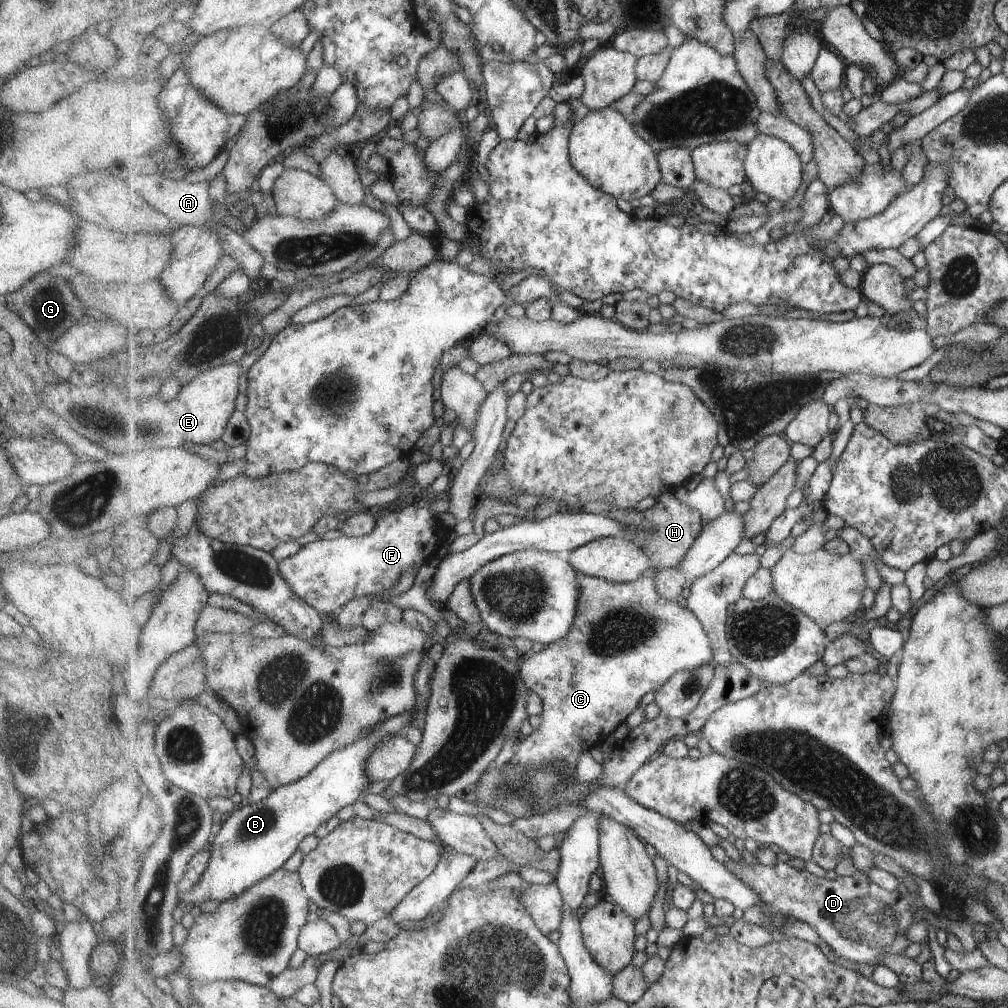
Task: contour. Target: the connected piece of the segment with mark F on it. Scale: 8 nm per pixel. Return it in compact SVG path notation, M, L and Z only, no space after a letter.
M424 496L421 500L415 501L397 512L377 515L375 530L371 531L365 538L349 538L342 535L336 539L317 538L309 544L305 544L299 552L279 560L279 570L282 579L293 588L291 592L299 598L303 598L307 604L316 608L324 616L331 614L334 616L348 602L354 598L367 596L369 594L379 594L383 590L391 590L399 584L401 576L407 574L409 570L421 570L429 558L435 558L439 550L443 548L450 528L447 528L435 518L436 514L431 512L432 498Z

